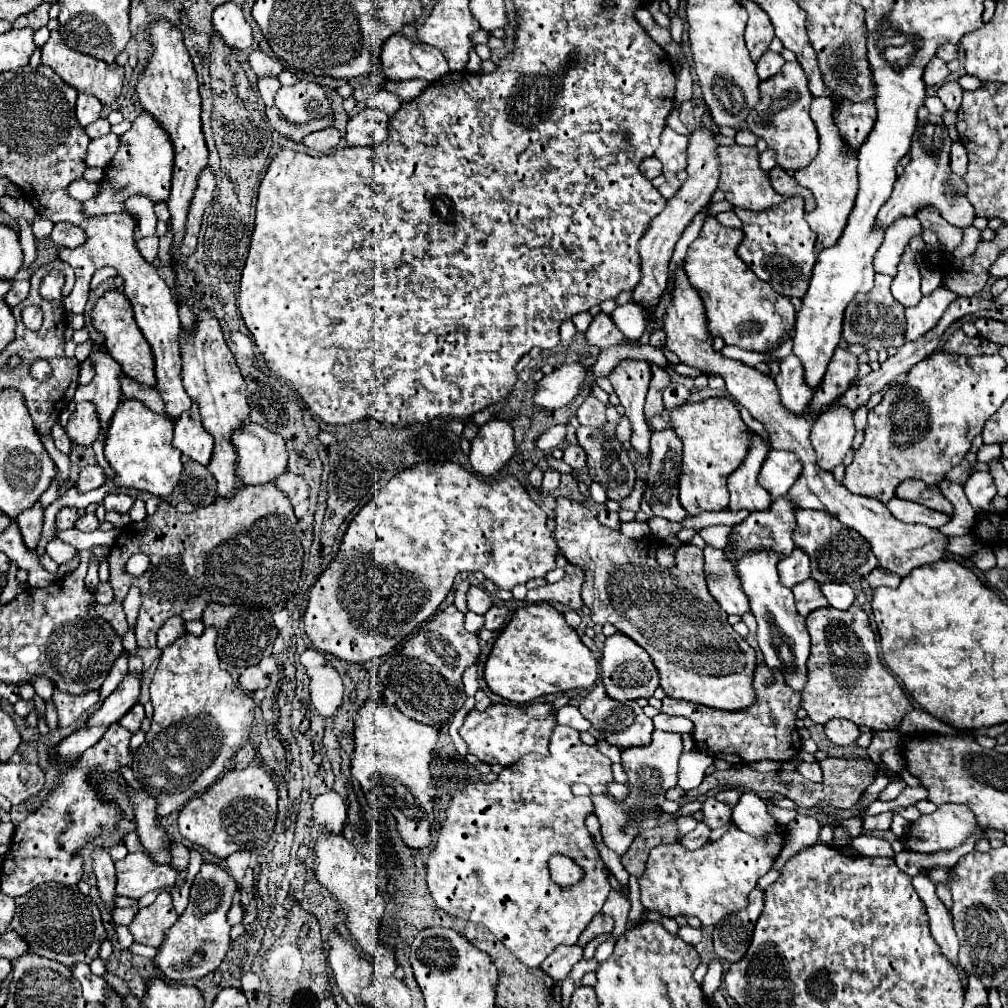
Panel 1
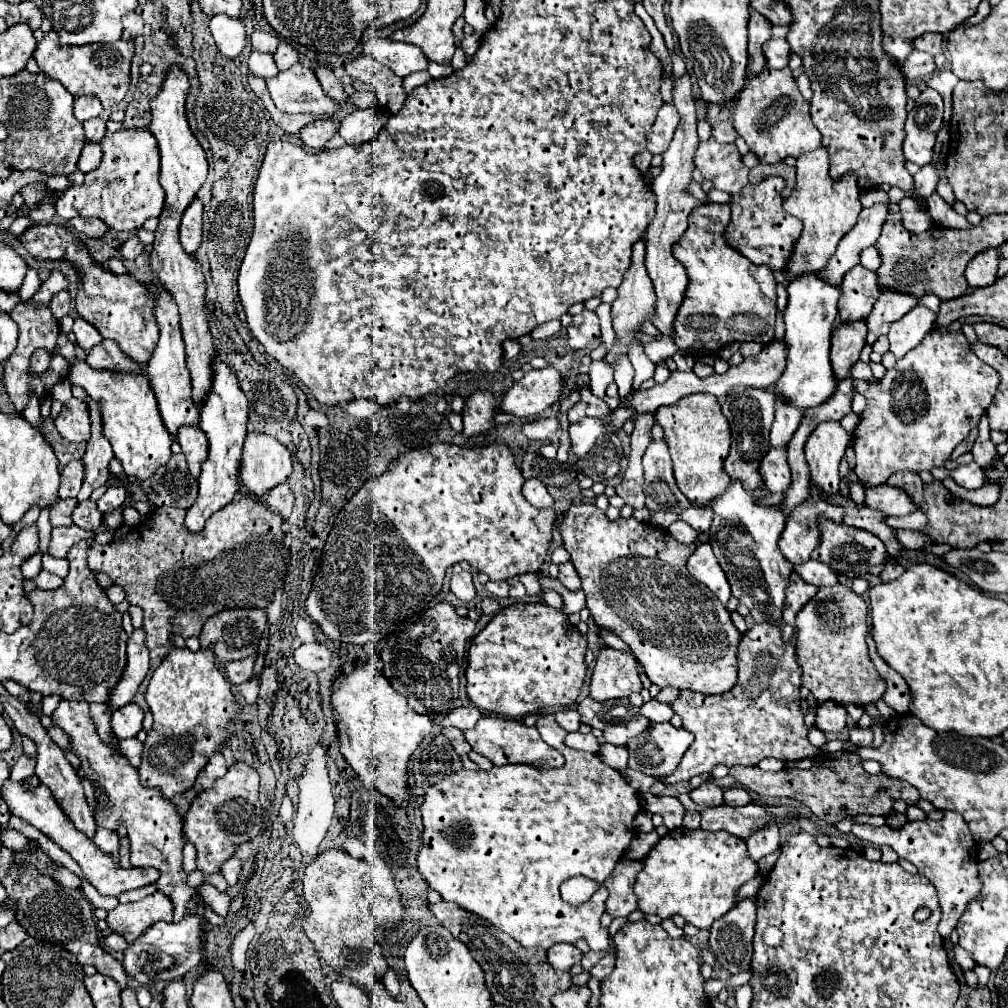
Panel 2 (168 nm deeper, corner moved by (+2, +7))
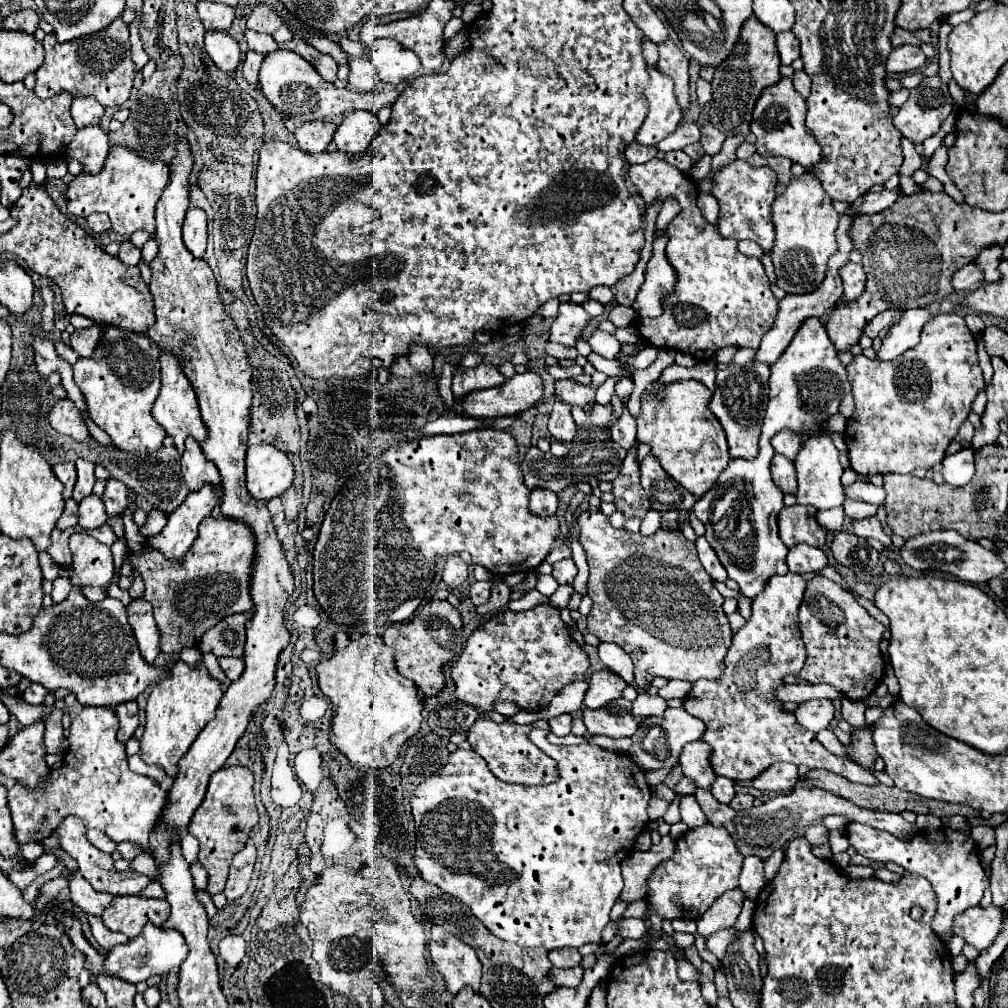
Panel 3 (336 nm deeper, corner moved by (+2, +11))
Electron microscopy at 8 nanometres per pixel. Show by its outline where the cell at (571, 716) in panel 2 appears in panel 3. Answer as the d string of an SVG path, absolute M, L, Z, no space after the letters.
M560 715L560 717L554 717L548 721L550 723L550 731L558 737L564 737L570 733L570 727L572 727L572 717L570 715Z

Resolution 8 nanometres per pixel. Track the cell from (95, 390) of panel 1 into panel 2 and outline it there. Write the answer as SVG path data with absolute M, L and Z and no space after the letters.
M88 397L86 401L88 401L88 409L90 409L92 437L88 439L88 449L82 459L86 465L86 477L84 477L82 489L78 493L78 501L86 501L94 489L98 489L100 485L104 485L108 481L108 463L114 457L108 439L102 435L100 401L96 401L92 397Z

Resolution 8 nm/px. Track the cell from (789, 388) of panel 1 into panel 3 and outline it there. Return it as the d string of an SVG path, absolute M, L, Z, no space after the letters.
M780 431L780 435L776 435L772 439L772 445L776 449L776 453L794 459L800 451L800 439L796 439L796 435L792 435L792 431Z

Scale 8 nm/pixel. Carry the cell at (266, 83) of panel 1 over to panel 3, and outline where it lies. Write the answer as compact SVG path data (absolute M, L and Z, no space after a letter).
M246 29L244 37L246 37L248 47L250 47L250 49L254 49L254 51L258 51L258 53L268 55L268 53L272 53L272 51L276 51L276 49L278 49L278 43L276 43L276 41L274 41L274 37L272 37L272 35L268 35L268 33L260 33L260 31Z

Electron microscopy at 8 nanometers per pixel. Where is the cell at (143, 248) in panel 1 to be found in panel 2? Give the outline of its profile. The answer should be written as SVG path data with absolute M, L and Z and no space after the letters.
M136 235L130 237L130 239L118 249L118 253L120 253L122 259L136 259L142 251L144 251L144 245L142 245L142 241L140 241Z

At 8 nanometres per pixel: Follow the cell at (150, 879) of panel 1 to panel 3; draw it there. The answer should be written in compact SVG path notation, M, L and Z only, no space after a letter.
M66 819L64 823L60 823L60 827L56 831L60 833L60 847L78 863L78 869L80 869L82 877L96 891L106 891L106 893L112 893L112 895L138 895L150 883L150 879L146 875L136 873L132 869L128 869L128 871L116 871L112 855L104 853L104 851L96 849L92 843L88 843L88 839L84 835L86 827L84 827L84 823L80 823L80 819Z

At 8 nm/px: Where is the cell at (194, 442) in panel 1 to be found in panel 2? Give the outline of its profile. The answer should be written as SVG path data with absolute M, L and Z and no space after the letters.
M184 425L184 427L178 429L176 439L178 439L180 447L182 447L182 453L186 455L190 473L194 477L198 477L200 475L200 467L208 457L208 437L204 435L204 431L200 427Z

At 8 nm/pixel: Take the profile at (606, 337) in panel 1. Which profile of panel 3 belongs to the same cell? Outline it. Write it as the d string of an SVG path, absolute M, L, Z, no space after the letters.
M572 301L562 303L558 317L554 319L554 323L548 331L548 339L552 343L574 347L576 339L580 337L580 333L588 321L590 321L590 315L580 305L572 303Z

